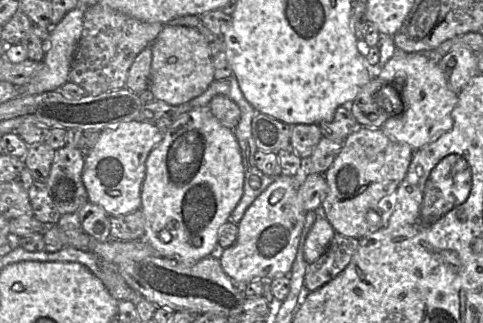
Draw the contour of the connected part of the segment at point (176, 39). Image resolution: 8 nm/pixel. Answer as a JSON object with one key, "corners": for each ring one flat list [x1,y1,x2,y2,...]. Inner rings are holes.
{"corners":[[164,24,151,44,152,62,149,89,156,100,177,106,203,94,214,78,213,58,196,28]]}

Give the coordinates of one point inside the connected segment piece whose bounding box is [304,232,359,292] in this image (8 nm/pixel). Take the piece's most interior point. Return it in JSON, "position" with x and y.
{"position":[334,260]}

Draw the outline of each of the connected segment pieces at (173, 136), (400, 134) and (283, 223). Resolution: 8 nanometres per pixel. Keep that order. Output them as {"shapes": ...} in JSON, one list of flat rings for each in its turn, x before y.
{"shapes":[[[196,107,176,118,162,141,149,153,141,188,141,211,145,217,144,238,166,258,193,264,212,254,218,246,222,225,230,219,244,191,244,166,234,130,224,126,208,107]],[[397,52,382,68,372,70,372,77,378,77,385,84,394,85,398,89,403,102,403,111,389,116,381,129,391,140,406,143,414,150,435,141,453,127,452,111,458,102,458,94,450,89,438,61,426,53]],[[286,174,278,176,246,209,238,224,235,243,225,248,220,258,224,272,242,286,257,279,271,281,276,276,289,275,306,212,297,181]]]}

